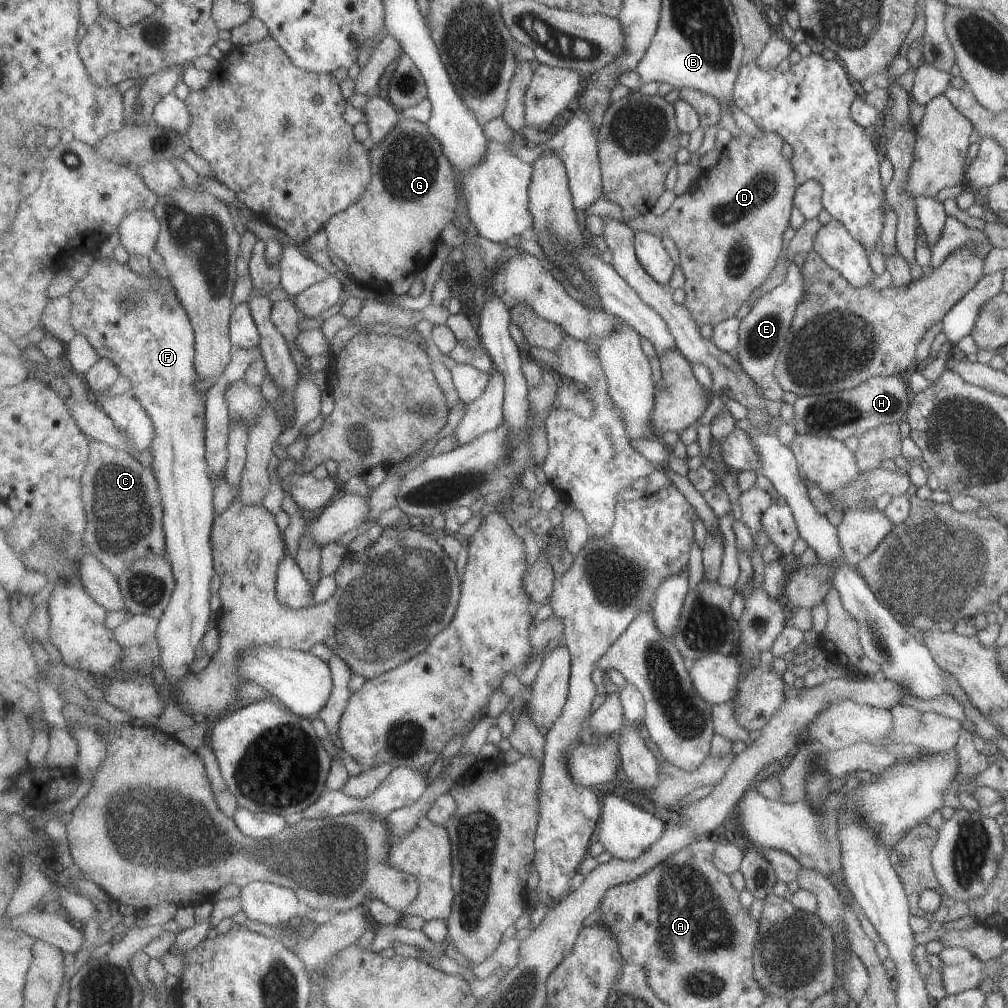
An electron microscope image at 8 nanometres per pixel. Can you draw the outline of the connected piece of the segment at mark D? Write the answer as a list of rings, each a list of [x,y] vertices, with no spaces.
[[[760,130],[760,134],[756,136],[741,132],[738,138],[733,138],[724,148],[718,163],[709,171],[702,171],[701,175],[693,182],[688,191],[678,196],[661,216],[655,216],[653,212],[647,212],[647,214],[628,222],[629,227],[636,234],[641,231],[657,234],[661,237],[669,236],[673,238],[681,254],[680,268],[686,275],[686,284],[684,286],[686,302],[684,306],[693,314],[697,324],[700,326],[711,324],[711,326],[715,327],[720,323],[724,323],[724,321],[729,318],[736,317],[737,312],[744,307],[749,298],[768,281],[772,272],[776,269],[777,264],[780,262],[781,256],[784,255],[786,243],[783,241],[783,234],[785,234],[785,230],[787,230],[789,226],[791,227],[792,224],[793,208],[796,208],[794,199],[798,185],[796,182],[796,173],[795,170],[793,170],[790,160],[783,156],[783,146],[785,146],[785,140],[775,132],[764,132]]]

